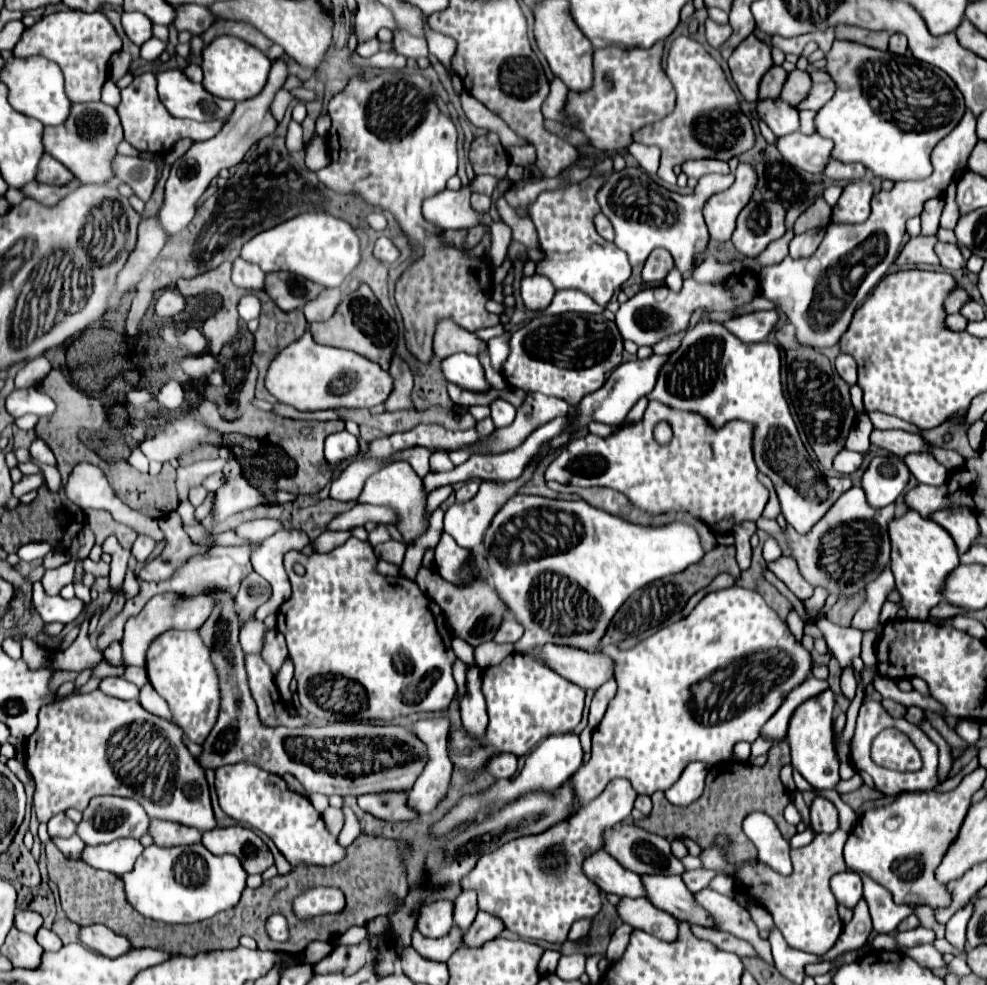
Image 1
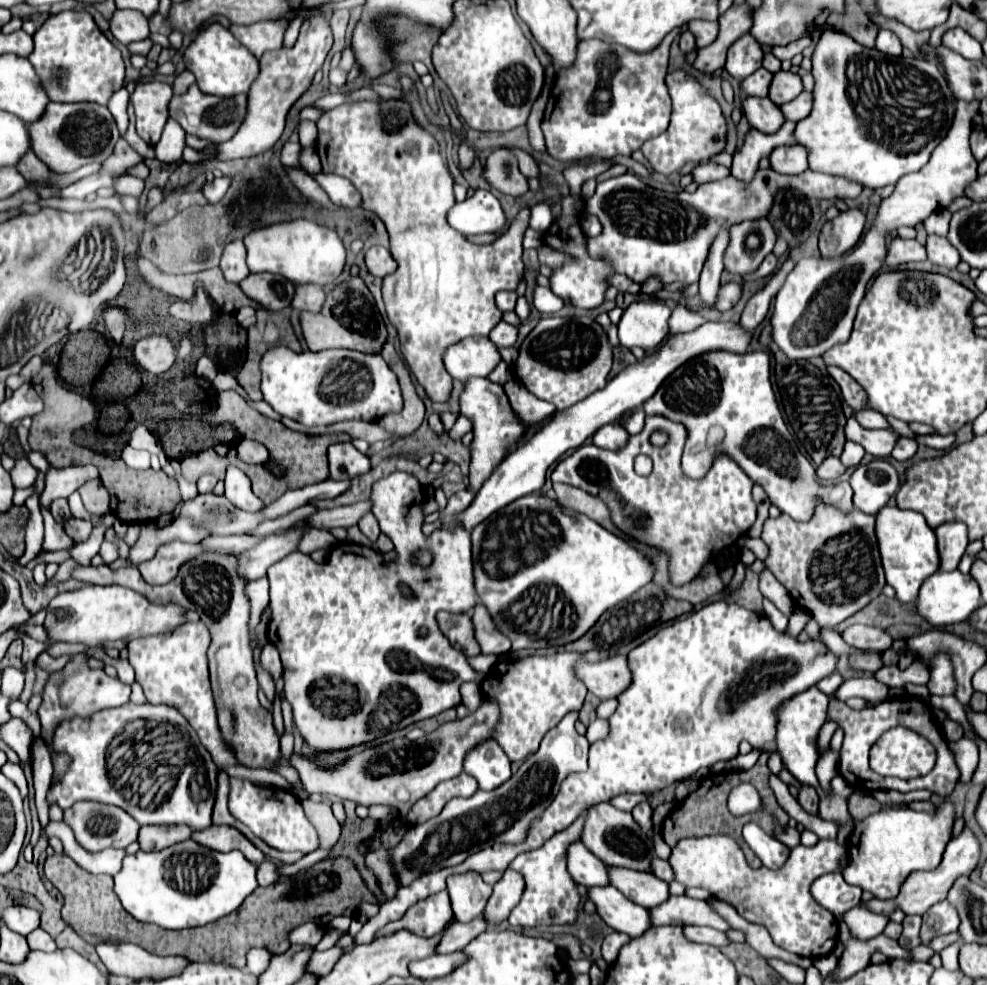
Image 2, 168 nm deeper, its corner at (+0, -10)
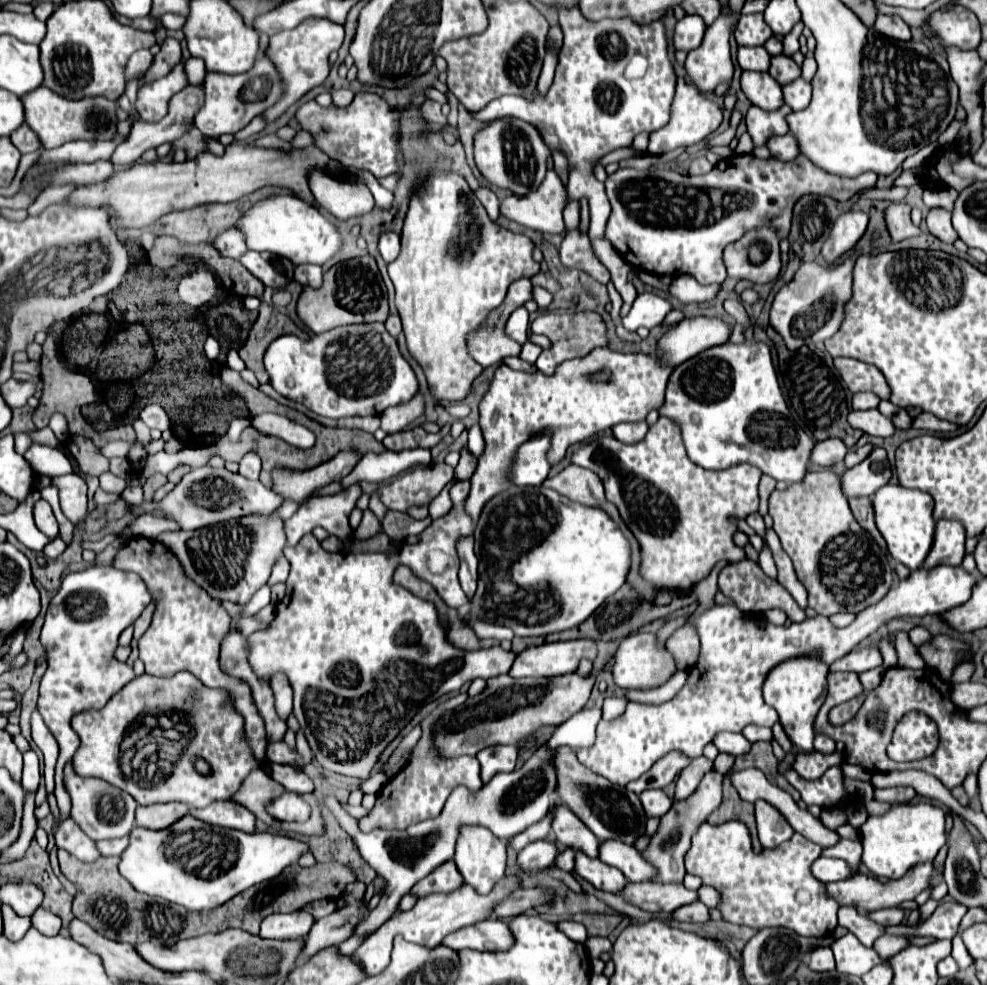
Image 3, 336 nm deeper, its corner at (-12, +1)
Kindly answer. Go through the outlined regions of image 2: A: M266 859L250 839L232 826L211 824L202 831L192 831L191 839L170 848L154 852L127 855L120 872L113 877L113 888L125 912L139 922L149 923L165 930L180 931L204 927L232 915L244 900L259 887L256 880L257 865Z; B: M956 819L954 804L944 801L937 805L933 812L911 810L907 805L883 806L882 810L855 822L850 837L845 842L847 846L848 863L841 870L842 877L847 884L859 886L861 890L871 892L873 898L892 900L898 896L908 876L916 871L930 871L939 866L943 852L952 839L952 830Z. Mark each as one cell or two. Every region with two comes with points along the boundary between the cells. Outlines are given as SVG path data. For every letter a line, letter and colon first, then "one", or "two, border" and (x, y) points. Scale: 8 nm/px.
A: two, border (191, 839), (216, 851), (225, 852), (237, 849), (247, 859), (257, 864)
B: one

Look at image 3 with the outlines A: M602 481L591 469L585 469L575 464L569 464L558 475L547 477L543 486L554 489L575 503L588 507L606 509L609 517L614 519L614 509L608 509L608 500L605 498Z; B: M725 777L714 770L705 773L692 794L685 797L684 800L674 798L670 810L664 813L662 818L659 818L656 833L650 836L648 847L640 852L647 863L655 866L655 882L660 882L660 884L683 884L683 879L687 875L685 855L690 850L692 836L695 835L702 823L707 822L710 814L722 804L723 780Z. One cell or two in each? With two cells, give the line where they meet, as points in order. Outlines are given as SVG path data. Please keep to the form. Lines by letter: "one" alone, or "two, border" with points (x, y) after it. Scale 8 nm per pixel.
A: one
B: one

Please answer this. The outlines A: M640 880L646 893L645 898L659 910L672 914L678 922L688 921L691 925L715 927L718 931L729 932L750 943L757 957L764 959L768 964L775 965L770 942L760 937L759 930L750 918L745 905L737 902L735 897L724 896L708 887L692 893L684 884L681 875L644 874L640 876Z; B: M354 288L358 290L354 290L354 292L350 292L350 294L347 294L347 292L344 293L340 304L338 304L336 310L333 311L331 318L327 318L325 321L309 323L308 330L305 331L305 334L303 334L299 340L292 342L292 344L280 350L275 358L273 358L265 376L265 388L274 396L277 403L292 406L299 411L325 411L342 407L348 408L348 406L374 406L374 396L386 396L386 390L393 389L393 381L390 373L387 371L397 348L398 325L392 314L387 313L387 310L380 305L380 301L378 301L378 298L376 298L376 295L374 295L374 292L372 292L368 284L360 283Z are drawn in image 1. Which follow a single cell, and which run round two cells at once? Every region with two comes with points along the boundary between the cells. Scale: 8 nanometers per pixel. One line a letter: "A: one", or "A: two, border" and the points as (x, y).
A: two, border (693, 893), (693, 901), (705, 911), (715, 926)
B: two, border (308, 329), (311, 337), (318, 343), (351, 349), (375, 361), (387, 370)

